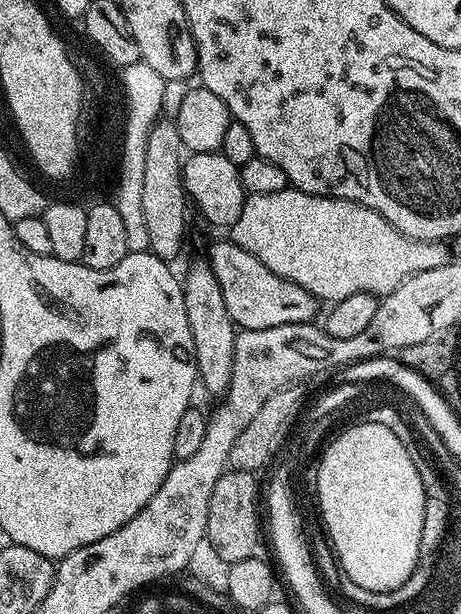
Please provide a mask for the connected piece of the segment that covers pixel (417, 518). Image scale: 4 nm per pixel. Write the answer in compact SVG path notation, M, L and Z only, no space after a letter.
M361 426L343 436L326 453L324 474L320 476L324 491L326 523L334 533L336 550L342 554L344 572L359 586L388 588L402 584L418 567L418 553L424 545L425 486L416 464L405 448L405 441L396 434L382 434L382 426Z

